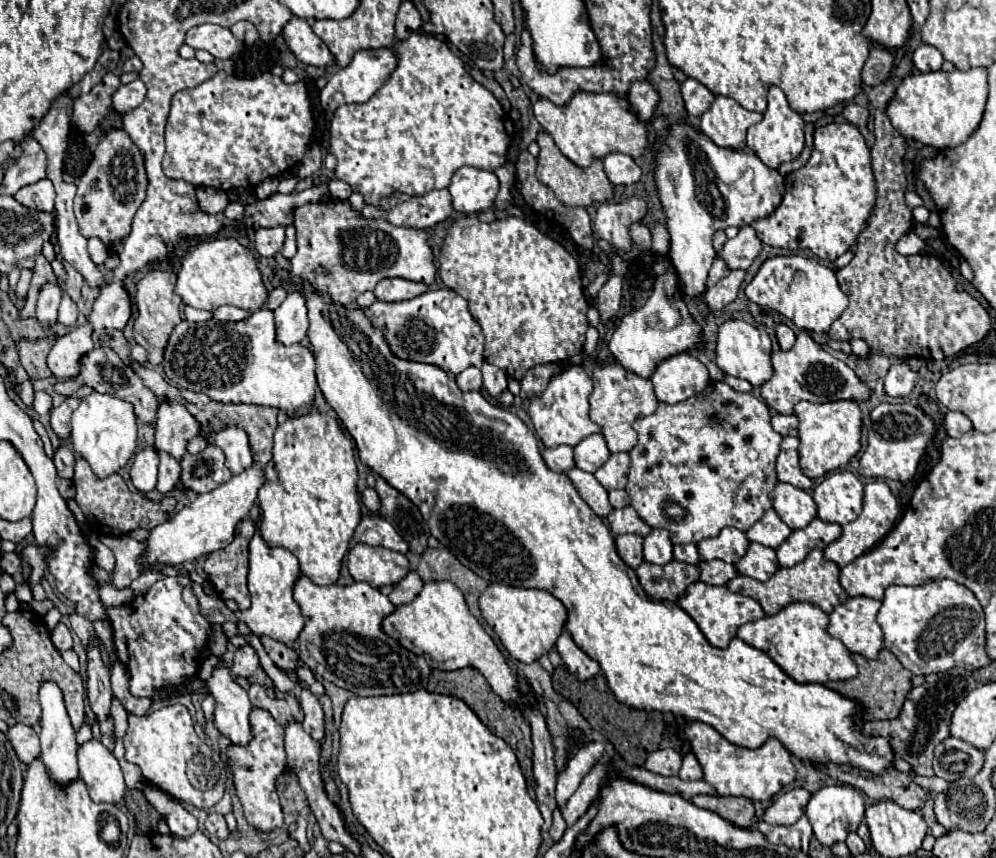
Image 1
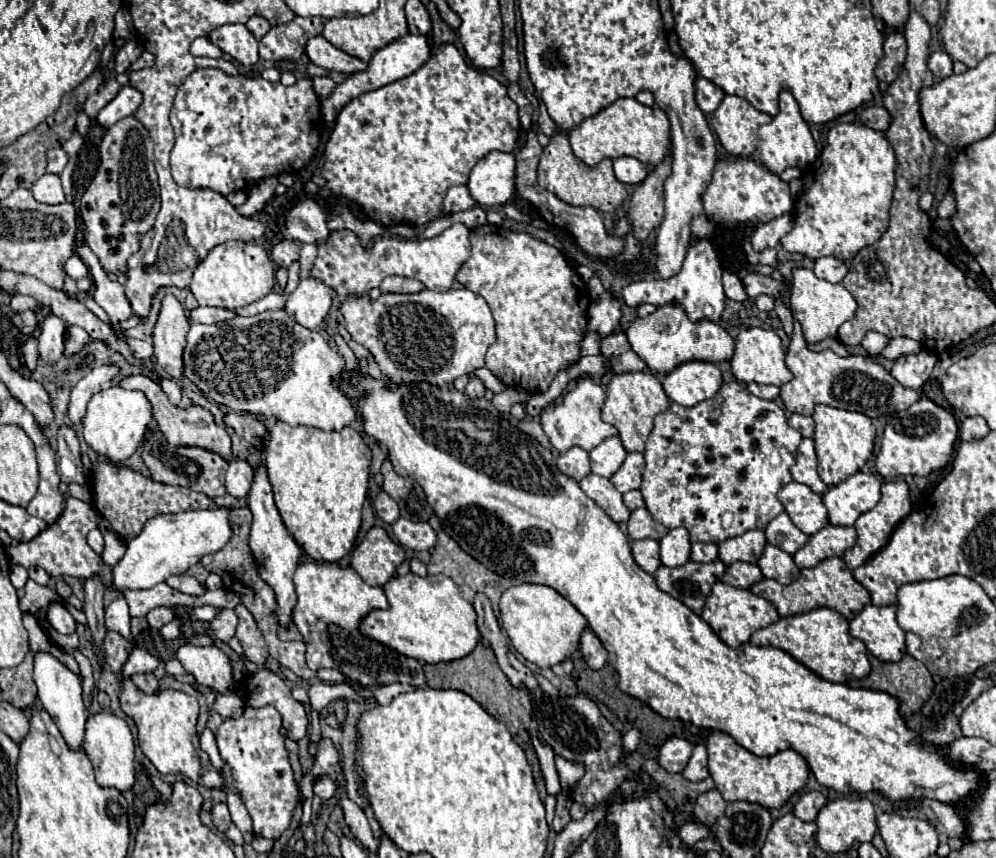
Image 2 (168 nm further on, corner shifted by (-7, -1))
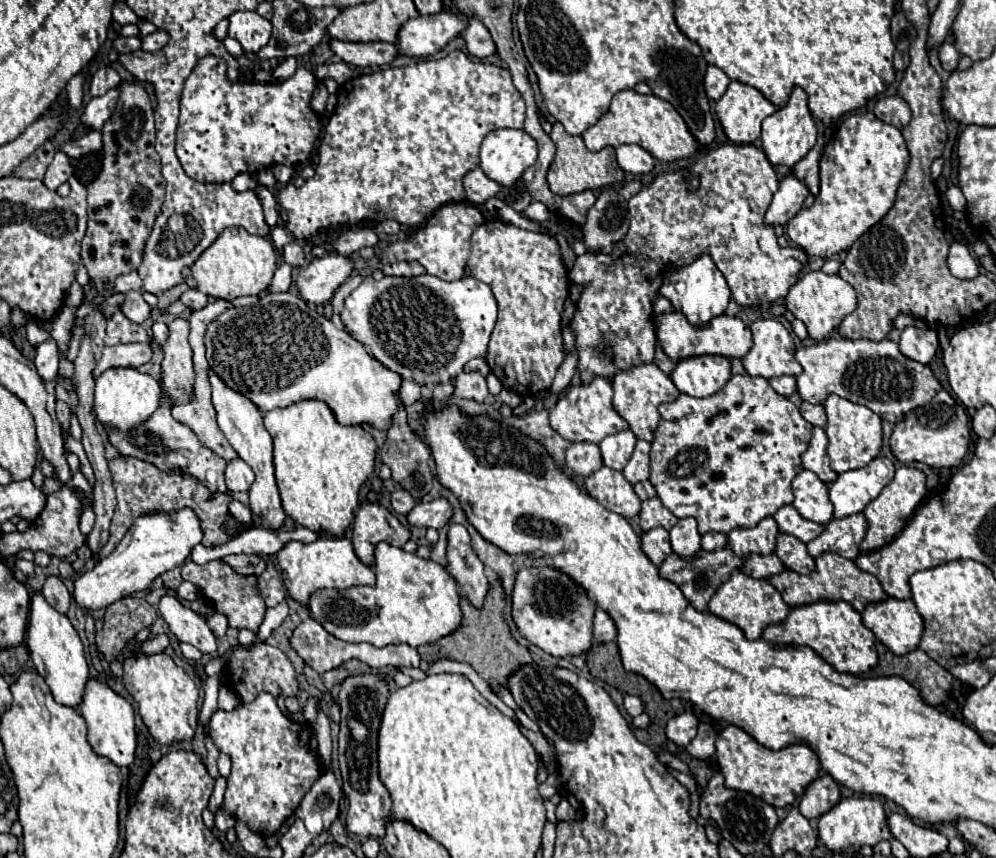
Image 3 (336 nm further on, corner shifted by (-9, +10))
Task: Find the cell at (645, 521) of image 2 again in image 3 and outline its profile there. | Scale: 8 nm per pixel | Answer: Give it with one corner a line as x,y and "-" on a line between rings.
653,497
653,499
647,499
643,501
643,507
641,507
641,529
643,531
651,531
655,527
665,527
665,529
671,529
679,519
661,503
659,497

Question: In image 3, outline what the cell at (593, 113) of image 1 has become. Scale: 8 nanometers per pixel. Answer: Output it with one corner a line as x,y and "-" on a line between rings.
633,89
619,91
611,101
609,113
603,115
581,137
589,151
601,151
607,145
619,147
623,143
635,143
635,145
641,145
659,161
669,161
669,163
693,157
701,149
695,137
691,137
687,123
683,121
683,117
677,113
677,109
671,103
655,95
639,95

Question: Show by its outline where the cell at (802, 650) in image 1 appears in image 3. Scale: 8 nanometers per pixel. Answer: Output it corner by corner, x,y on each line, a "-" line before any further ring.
817,601
803,607
793,607
783,623
769,625
765,629
763,639
775,645
807,645
843,673
859,675
875,669
877,665
875,635
863,625
861,613
857,613
847,601

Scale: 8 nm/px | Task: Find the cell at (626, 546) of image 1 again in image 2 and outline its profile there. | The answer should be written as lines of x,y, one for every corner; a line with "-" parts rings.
645,538
645,540
635,540
635,542
631,542
631,550
633,550
635,562
637,562
647,574
653,574
653,572
661,566
657,540
649,540
649,538

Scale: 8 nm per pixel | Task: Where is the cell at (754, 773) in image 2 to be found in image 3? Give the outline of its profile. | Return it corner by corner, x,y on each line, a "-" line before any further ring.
727,725
717,735
717,763
719,771
725,777
725,785
729,789
745,791
755,797
761,797
773,807
787,807
795,803
797,797
805,793
811,781
819,777
821,763
815,751
811,751
807,745
789,745
785,749
773,751
763,745
759,745
753,737
749,737
743,729
735,725

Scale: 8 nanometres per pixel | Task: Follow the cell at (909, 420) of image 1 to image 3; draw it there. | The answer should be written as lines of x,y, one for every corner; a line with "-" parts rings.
939,391
931,403
915,409
913,413
907,415
905,421
897,423
893,427
891,435
891,451
901,463
927,463
929,467
935,469
949,469
949,467
959,467
963,457
967,455
971,443
971,429
969,429
969,417
947,391

